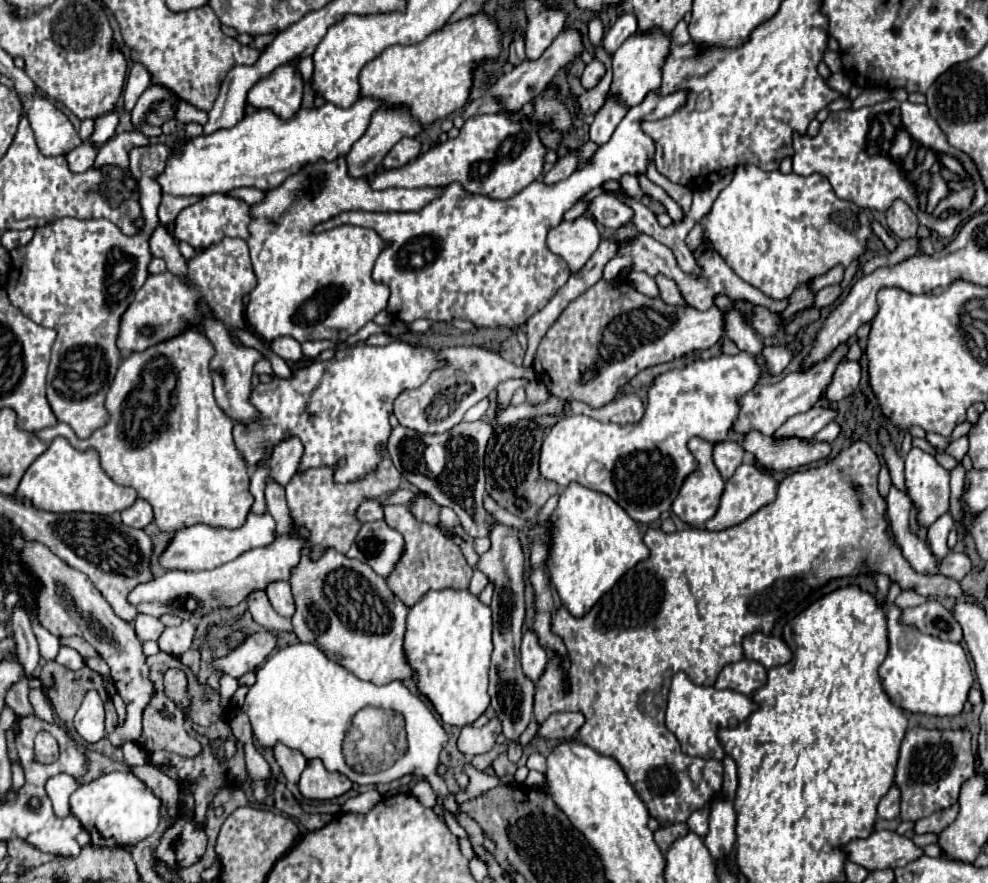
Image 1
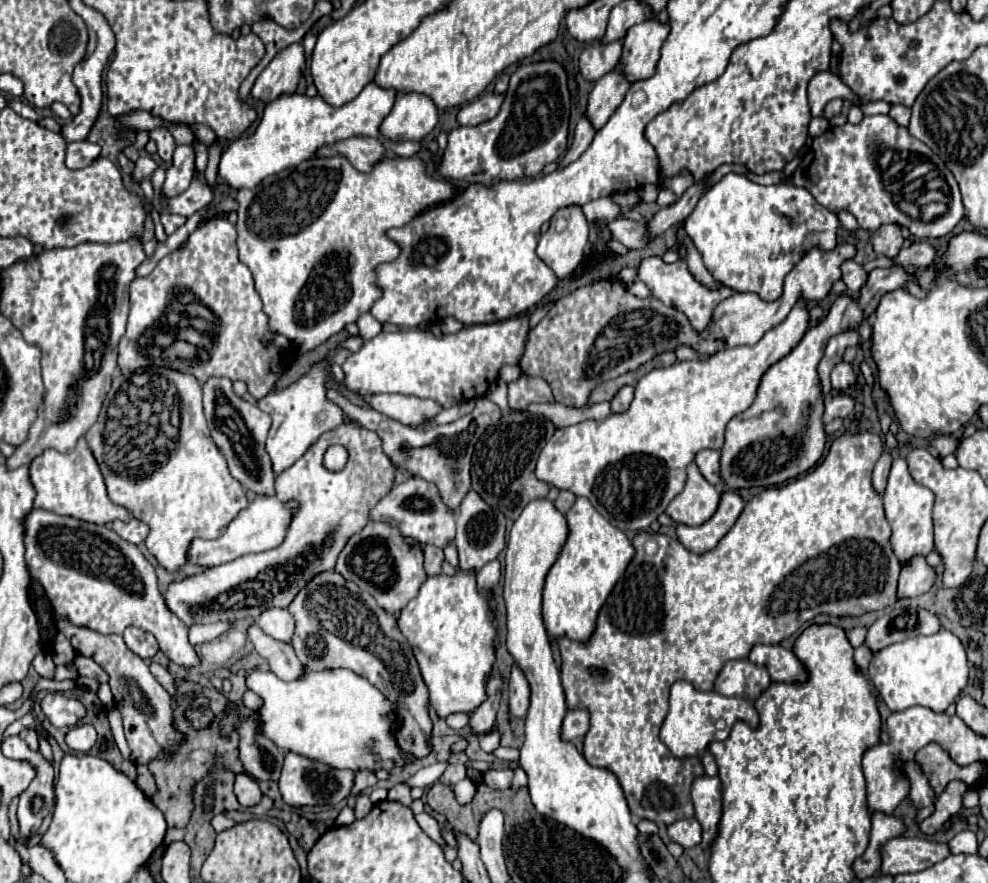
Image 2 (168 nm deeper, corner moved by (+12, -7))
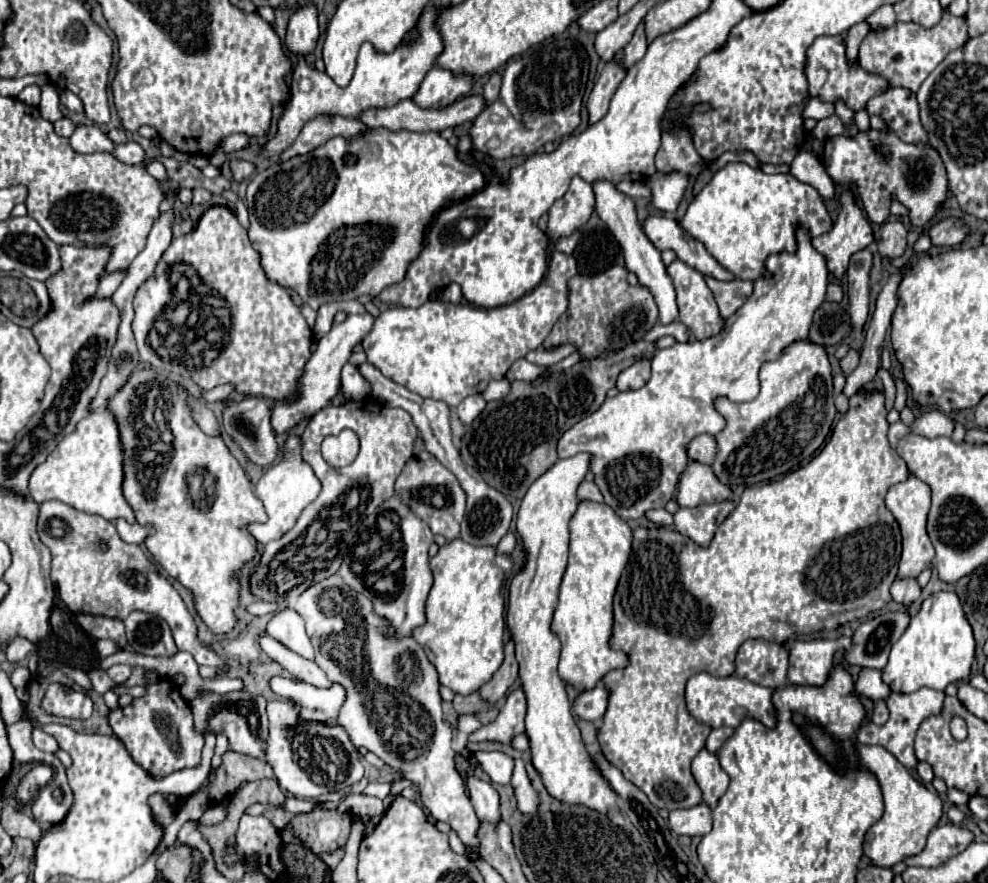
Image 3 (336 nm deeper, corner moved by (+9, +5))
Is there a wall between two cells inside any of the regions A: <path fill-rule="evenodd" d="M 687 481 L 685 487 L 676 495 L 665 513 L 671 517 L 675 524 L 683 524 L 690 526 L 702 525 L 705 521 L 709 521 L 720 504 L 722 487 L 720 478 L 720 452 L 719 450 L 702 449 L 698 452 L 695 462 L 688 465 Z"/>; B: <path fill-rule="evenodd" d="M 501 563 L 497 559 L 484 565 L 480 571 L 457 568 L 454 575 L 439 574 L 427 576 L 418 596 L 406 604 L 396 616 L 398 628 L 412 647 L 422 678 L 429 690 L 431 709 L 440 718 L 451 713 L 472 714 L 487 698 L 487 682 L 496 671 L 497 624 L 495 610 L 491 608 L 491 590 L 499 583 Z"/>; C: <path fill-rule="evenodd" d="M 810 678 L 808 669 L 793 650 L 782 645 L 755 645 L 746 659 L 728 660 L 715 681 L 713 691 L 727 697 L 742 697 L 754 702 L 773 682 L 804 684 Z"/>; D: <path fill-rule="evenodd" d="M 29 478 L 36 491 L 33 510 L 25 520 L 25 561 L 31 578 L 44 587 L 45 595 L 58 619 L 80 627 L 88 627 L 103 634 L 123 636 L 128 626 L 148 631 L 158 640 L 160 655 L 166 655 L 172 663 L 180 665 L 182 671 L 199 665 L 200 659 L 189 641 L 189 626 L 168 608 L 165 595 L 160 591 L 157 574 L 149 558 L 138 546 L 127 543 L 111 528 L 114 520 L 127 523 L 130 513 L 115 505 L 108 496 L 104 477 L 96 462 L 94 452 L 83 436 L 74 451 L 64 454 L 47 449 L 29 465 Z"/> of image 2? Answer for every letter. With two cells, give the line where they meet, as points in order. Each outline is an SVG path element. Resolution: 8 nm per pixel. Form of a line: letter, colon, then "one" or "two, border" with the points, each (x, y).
A: two, border (695, 461), (697, 469), (705, 479), (719, 486)
B: two, border (477, 572), (476, 584), (481, 589), (490, 590)
C: two, border (747, 657), (750, 661), (764, 666), (773, 681)
D: two, border (33, 508), (43, 508), (88, 522), (109, 525)

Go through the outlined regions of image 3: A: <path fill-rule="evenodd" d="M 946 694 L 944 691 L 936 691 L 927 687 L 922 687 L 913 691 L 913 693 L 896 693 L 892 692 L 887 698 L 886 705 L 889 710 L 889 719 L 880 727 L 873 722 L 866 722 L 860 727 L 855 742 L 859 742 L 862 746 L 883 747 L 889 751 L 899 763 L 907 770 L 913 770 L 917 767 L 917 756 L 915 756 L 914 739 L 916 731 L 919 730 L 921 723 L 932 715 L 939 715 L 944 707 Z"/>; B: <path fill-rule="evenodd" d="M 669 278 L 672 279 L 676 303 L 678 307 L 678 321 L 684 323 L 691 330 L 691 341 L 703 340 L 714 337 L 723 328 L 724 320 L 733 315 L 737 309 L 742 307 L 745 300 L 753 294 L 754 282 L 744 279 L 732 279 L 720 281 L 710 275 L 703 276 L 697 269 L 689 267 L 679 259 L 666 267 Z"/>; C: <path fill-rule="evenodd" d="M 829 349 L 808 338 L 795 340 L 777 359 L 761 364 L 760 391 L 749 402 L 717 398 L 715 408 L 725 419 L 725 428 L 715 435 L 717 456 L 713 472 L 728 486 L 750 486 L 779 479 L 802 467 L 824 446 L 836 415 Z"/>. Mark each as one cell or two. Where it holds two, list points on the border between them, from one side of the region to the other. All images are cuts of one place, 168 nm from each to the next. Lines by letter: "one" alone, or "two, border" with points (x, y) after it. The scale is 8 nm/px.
A: one
B: two, border (704, 276), (706, 285), (716, 303), (718, 314), (723, 320)
C: one

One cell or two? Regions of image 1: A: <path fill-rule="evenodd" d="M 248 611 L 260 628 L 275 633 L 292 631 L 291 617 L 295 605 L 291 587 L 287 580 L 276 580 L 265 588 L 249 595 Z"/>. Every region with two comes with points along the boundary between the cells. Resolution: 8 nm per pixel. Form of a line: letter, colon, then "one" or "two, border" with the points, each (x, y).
A: two, border (265, 590), (271, 606), (280, 615), (290, 619)

